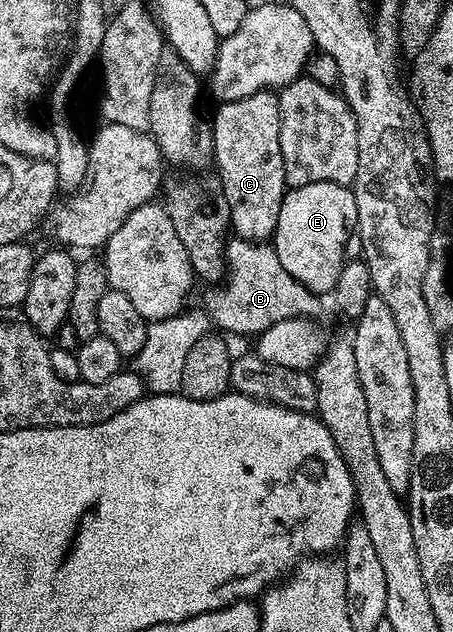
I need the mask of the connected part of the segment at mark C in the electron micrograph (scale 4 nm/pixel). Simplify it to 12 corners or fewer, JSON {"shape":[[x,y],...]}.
{"shape":[[278,93],[220,105],[213,158],[240,239],[287,191]]}

